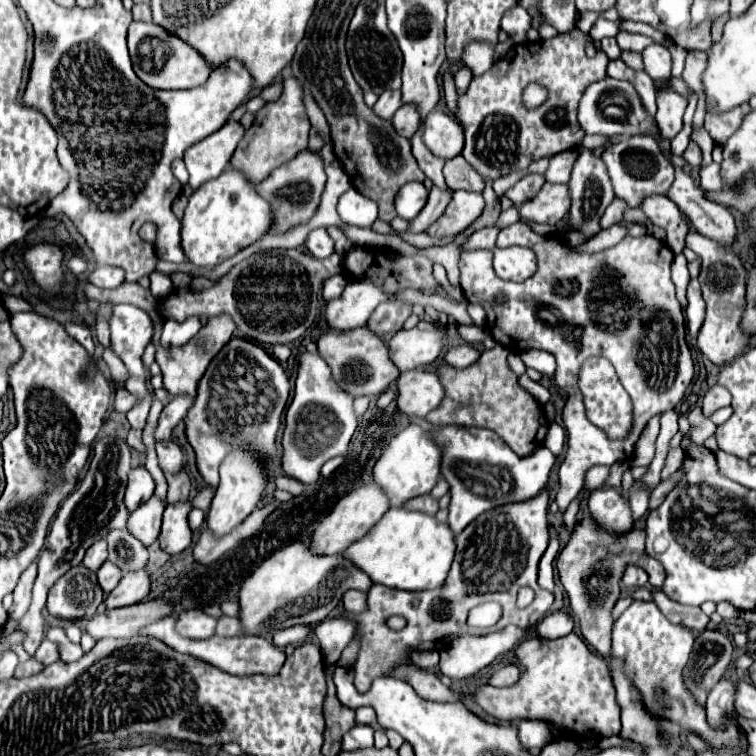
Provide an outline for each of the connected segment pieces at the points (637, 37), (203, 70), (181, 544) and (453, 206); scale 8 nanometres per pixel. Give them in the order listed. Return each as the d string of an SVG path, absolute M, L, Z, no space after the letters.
M621 30L617 34L617 42L621 46L621 50L635 50L635 52L643 52L643 48L654 43L654 40L649 36L643 36L643 34L631 34L631 32L625 32Z
M131 22L129 26L129 56L133 62L135 74L153 88L159 90L181 90L181 88L195 88L205 84L207 76L211 74L209 64L195 52L191 46L187 46L177 36L167 34L161 26L153 22Z
M191 502L169 504L163 512L163 526L159 534L161 550L169 556L181 554L191 544L191 530L187 524L187 514L191 510Z
M457 190L443 212L443 216L431 224L425 232L435 238L445 238L445 236L455 236L457 232L465 230L473 220L479 218L483 212L485 200L481 194L467 192L467 190Z

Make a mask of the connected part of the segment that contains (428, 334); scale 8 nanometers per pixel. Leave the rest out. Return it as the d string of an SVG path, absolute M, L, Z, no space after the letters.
M401 330L389 340L389 356L393 364L403 370L423 368L431 364L441 352L441 332L433 330Z

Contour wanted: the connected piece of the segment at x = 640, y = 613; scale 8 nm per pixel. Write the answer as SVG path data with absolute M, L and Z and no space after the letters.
M635 600L613 624L613 650L611 654L625 660L625 672L643 694L645 708L659 718L669 718L681 724L685 730L693 730L713 746L741 746L739 728L735 724L725 730L713 730L705 720L705 710L693 700L691 692L683 684L681 672L689 660L693 648L693 634L681 624L669 622L655 602Z

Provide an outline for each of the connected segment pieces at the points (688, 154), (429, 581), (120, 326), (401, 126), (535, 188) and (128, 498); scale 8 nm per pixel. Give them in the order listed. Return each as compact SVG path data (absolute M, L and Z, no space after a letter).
M689 142L689 146L687 146L685 152L683 152L683 160L685 160L691 168L695 168L695 166L701 164L701 150L699 150L699 146L697 146L695 142Z
M391 508L381 516L381 520L357 542L353 542L345 552L345 560L357 564L373 584L383 584L387 588L397 588L397 590L421 591L429 588L437 588L445 582L447 572L453 562L455 554L455 534L449 530L447 524L439 524L433 516L425 516L423 512L405 512L403 508Z
M117 304L109 324L111 324L111 348L125 362L127 370L131 372L131 378L127 380L127 390L141 398L141 402L127 412L127 420L129 420L131 428L139 428L141 430L145 426L145 422L147 422L147 414L149 414L149 408L151 408L151 396L145 390L145 368L143 368L143 362L141 362L141 356L143 356L145 346L149 344L149 340L153 336L153 320L149 318L147 312L143 312L137 306Z
M405 104L401 106L395 116L391 118L391 124L393 128L397 130L399 136L405 136L405 138L411 138L417 128L419 128L419 116L417 116L417 108L411 106L411 104Z
M523 176L521 178L521 182L517 182L505 196L513 202L513 204L523 204L525 200L529 200L529 198L533 198L539 190L541 190L541 186L545 184L545 178L541 176Z
M143 466L133 468L129 472L129 484L125 492L125 506L129 508L129 512L133 512L143 502L147 502L153 496L153 490L155 490L155 482L151 474Z

